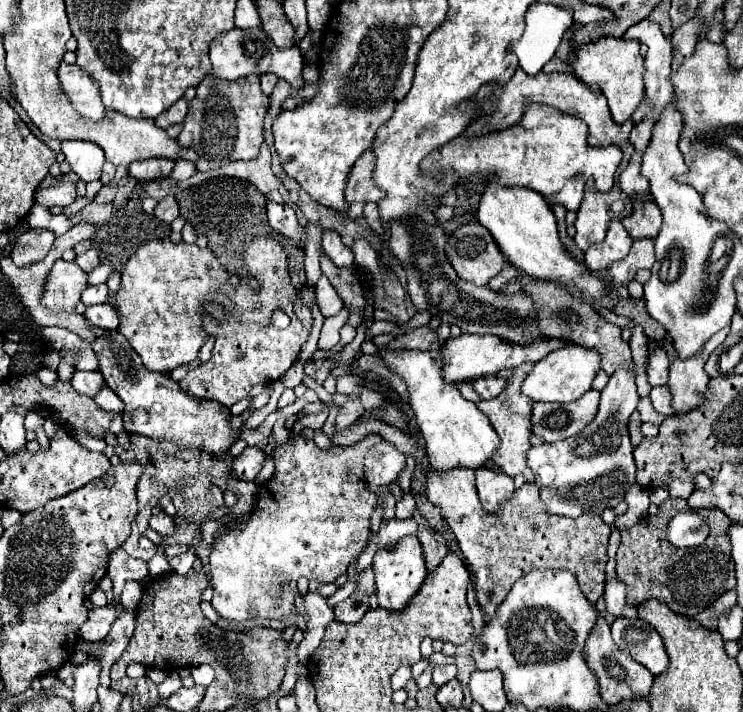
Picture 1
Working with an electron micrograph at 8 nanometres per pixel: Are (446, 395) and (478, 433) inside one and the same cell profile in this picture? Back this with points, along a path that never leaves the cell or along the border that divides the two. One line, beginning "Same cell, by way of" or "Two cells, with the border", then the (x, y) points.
Same cell, by way of (460, 415)

